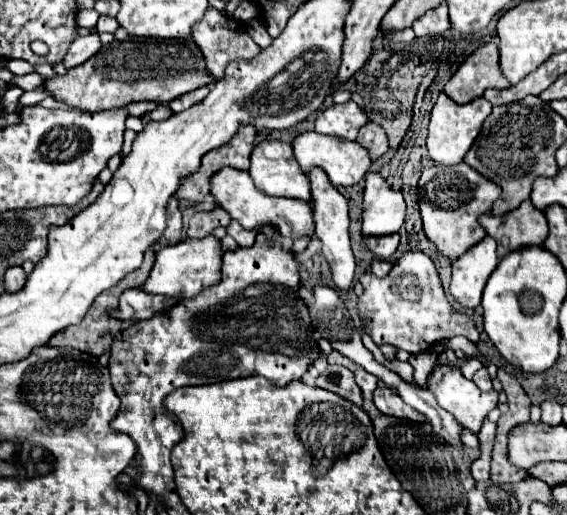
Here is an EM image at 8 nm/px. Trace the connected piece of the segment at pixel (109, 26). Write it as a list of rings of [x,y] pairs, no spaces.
[[[100,16],[95,26],[98,33],[115,33],[118,28],[119,25],[116,23],[116,19],[108,16]]]

